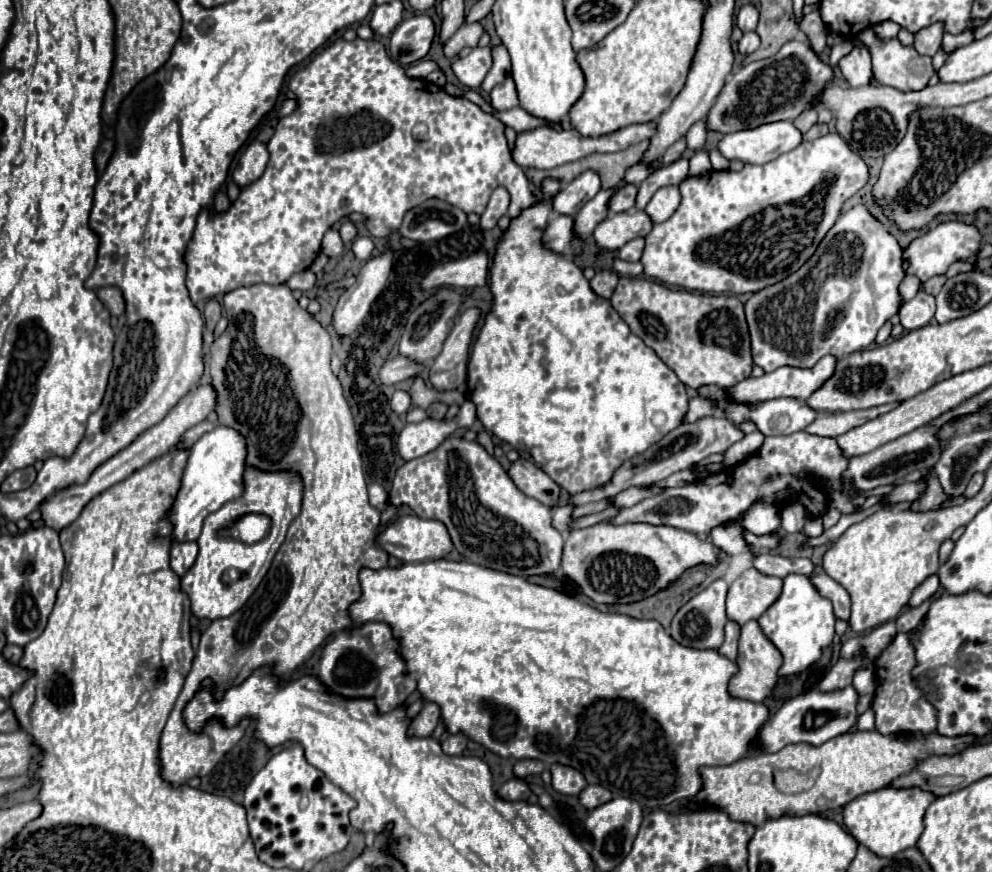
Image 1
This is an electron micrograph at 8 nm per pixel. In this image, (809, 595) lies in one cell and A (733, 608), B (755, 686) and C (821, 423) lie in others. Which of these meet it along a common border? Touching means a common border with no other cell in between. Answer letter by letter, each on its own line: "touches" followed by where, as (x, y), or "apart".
A: touches (773, 601)
B: touches (773, 644)
C: apart

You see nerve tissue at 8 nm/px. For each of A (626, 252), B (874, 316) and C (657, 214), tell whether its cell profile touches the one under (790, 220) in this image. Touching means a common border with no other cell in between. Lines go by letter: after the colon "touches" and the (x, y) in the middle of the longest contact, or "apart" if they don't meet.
A: touches (643, 249)
B: touches (802, 264)
C: touches (676, 208)

